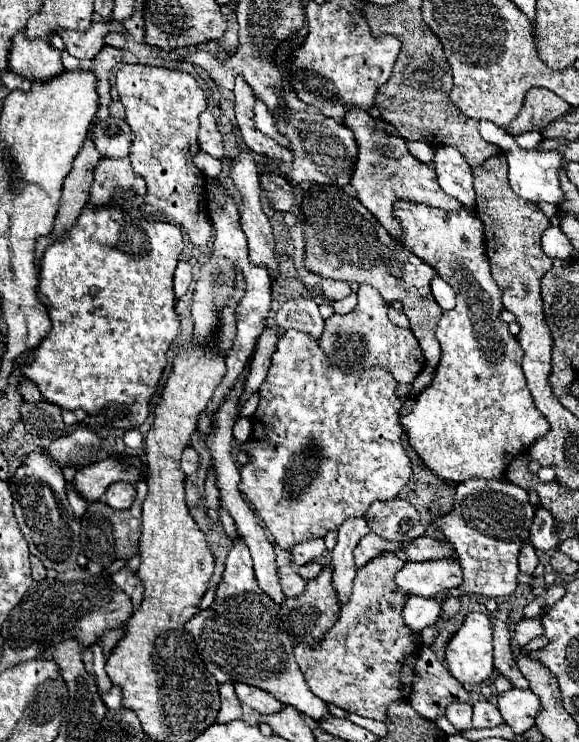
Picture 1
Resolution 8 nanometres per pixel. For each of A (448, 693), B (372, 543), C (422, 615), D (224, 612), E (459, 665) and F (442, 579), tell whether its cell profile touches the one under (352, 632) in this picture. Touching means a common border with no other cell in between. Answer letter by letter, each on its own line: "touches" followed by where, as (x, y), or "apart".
A: touches (415, 673)
B: touches (377, 556)
C: touches (405, 621)
D: touches (304, 676)
E: apart
F: touches (396, 582)

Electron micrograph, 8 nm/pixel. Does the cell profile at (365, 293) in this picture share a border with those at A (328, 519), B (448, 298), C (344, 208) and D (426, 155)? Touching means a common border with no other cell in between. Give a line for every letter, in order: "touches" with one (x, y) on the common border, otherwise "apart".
A: touches (370, 367)
B: apart
C: touches (418, 344)
D: apart

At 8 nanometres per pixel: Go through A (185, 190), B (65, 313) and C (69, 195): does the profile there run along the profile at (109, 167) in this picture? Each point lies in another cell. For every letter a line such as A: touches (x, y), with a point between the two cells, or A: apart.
A: touches (142, 178)
B: touches (114, 206)
C: touches (92, 178)

